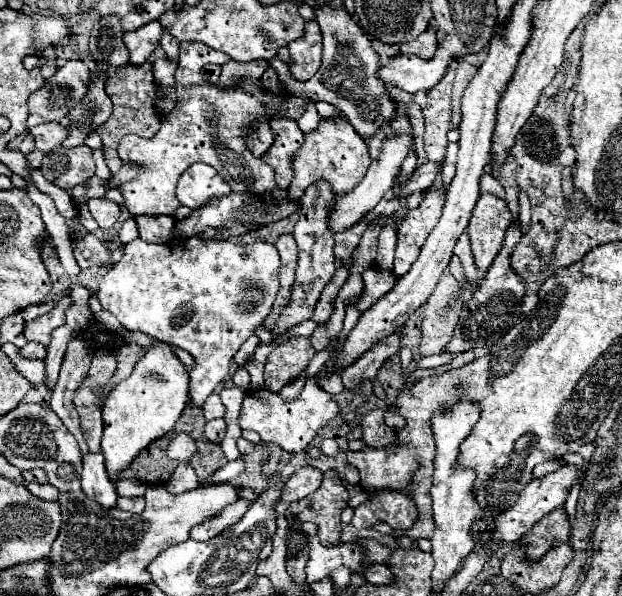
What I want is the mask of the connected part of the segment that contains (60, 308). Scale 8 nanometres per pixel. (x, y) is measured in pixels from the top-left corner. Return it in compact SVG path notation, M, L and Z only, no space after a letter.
M62 297L62 299L58 301L58 305L56 305L50 313L40 315L40 317L28 321L26 327L24 327L26 339L28 339L28 341L38 341L38 343L42 343L42 345L48 345L48 343L50 343L50 333L52 333L52 329L56 329L58 325L64 323L64 313L66 313L68 307L70 307L70 299L68 299L68 297Z

